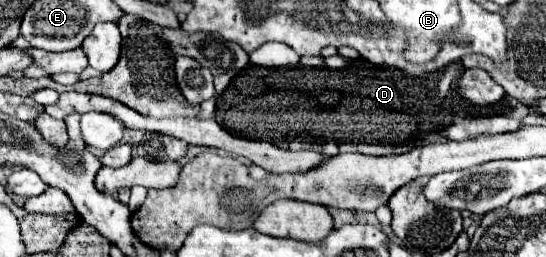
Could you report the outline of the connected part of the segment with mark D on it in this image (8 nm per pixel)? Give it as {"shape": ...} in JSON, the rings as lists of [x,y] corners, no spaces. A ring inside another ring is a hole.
{"shape":[[[366,60],[350,68],[306,68],[280,66],[262,68],[248,64],[230,86],[216,96],[216,122],[234,136],[250,140],[304,140],[304,142],[340,142],[348,126],[350,142],[378,142],[378,144],[410,144],[426,140],[432,132],[444,130],[458,116],[496,116],[512,110],[504,108],[504,100],[480,108],[460,100],[458,80],[464,72],[462,62],[452,62],[446,68],[426,74],[424,78],[406,78],[400,70],[388,66],[374,66]]]}

